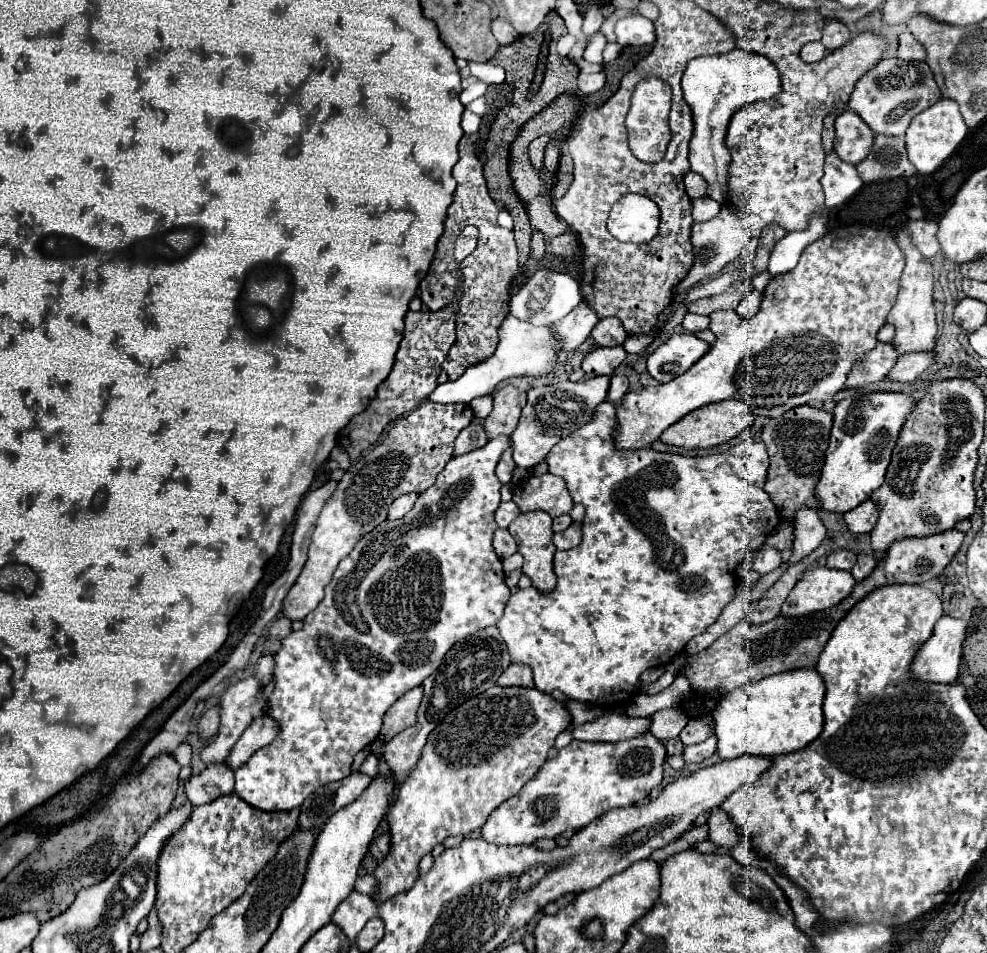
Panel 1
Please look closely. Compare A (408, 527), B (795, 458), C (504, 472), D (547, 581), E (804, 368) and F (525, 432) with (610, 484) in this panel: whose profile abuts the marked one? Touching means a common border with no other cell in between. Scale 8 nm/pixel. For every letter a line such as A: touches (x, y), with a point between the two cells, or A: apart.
A: touches (504, 607)
B: touches (765, 481)
C: apart
D: touches (555, 577)
E: touches (615, 432)
F: touches (576, 429)

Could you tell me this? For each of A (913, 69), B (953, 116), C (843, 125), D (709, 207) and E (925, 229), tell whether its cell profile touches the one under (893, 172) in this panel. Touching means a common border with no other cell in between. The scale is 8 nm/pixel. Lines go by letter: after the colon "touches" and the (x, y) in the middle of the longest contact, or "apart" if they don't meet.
A: touches (890, 135)
B: touches (907, 154)
C: touches (868, 153)
D: apart
E: apart

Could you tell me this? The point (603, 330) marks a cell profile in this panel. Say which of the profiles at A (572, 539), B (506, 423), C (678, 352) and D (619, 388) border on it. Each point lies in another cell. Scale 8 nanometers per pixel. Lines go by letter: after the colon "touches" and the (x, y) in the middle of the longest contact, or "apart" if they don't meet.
A: apart
B: apart
C: apart
D: apart

